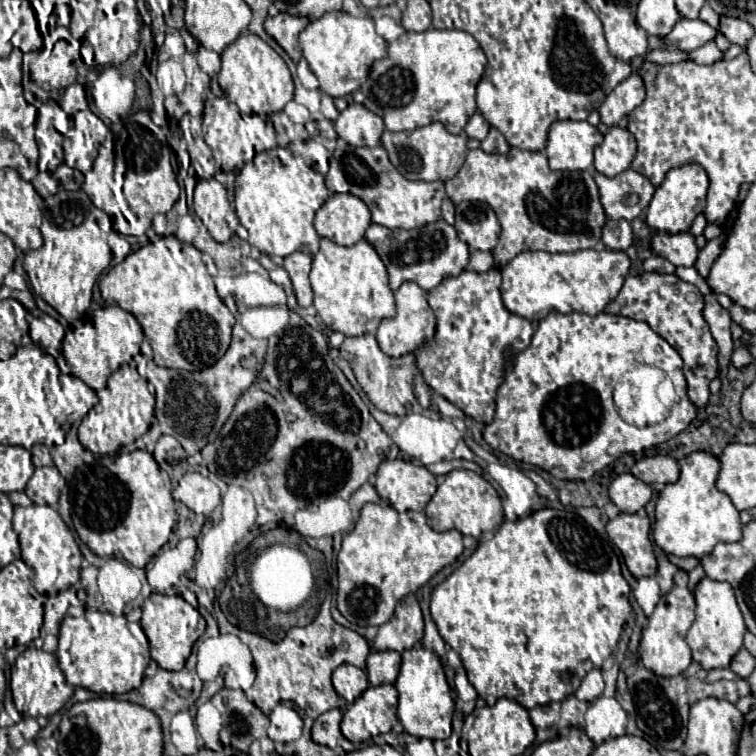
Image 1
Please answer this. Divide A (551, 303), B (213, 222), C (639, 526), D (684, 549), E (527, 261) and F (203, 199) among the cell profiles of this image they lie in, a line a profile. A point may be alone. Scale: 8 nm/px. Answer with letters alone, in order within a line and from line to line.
A E
B F
C
D

